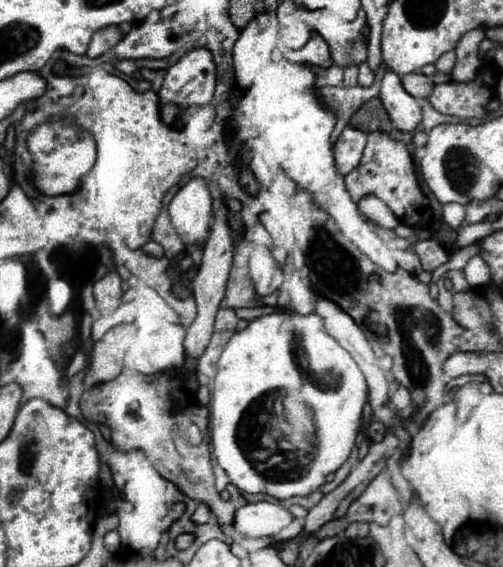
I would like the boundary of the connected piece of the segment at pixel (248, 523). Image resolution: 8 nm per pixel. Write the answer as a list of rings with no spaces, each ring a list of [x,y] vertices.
[[[270,501],[246,503],[234,513],[234,531],[244,539],[272,537],[292,521],[286,507]]]

